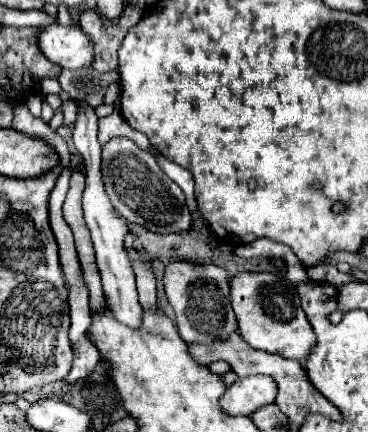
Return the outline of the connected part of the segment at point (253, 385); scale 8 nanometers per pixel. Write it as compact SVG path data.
M269 376L237 378L221 396L221 410L229 416L251 416L255 410L275 402L277 384Z

